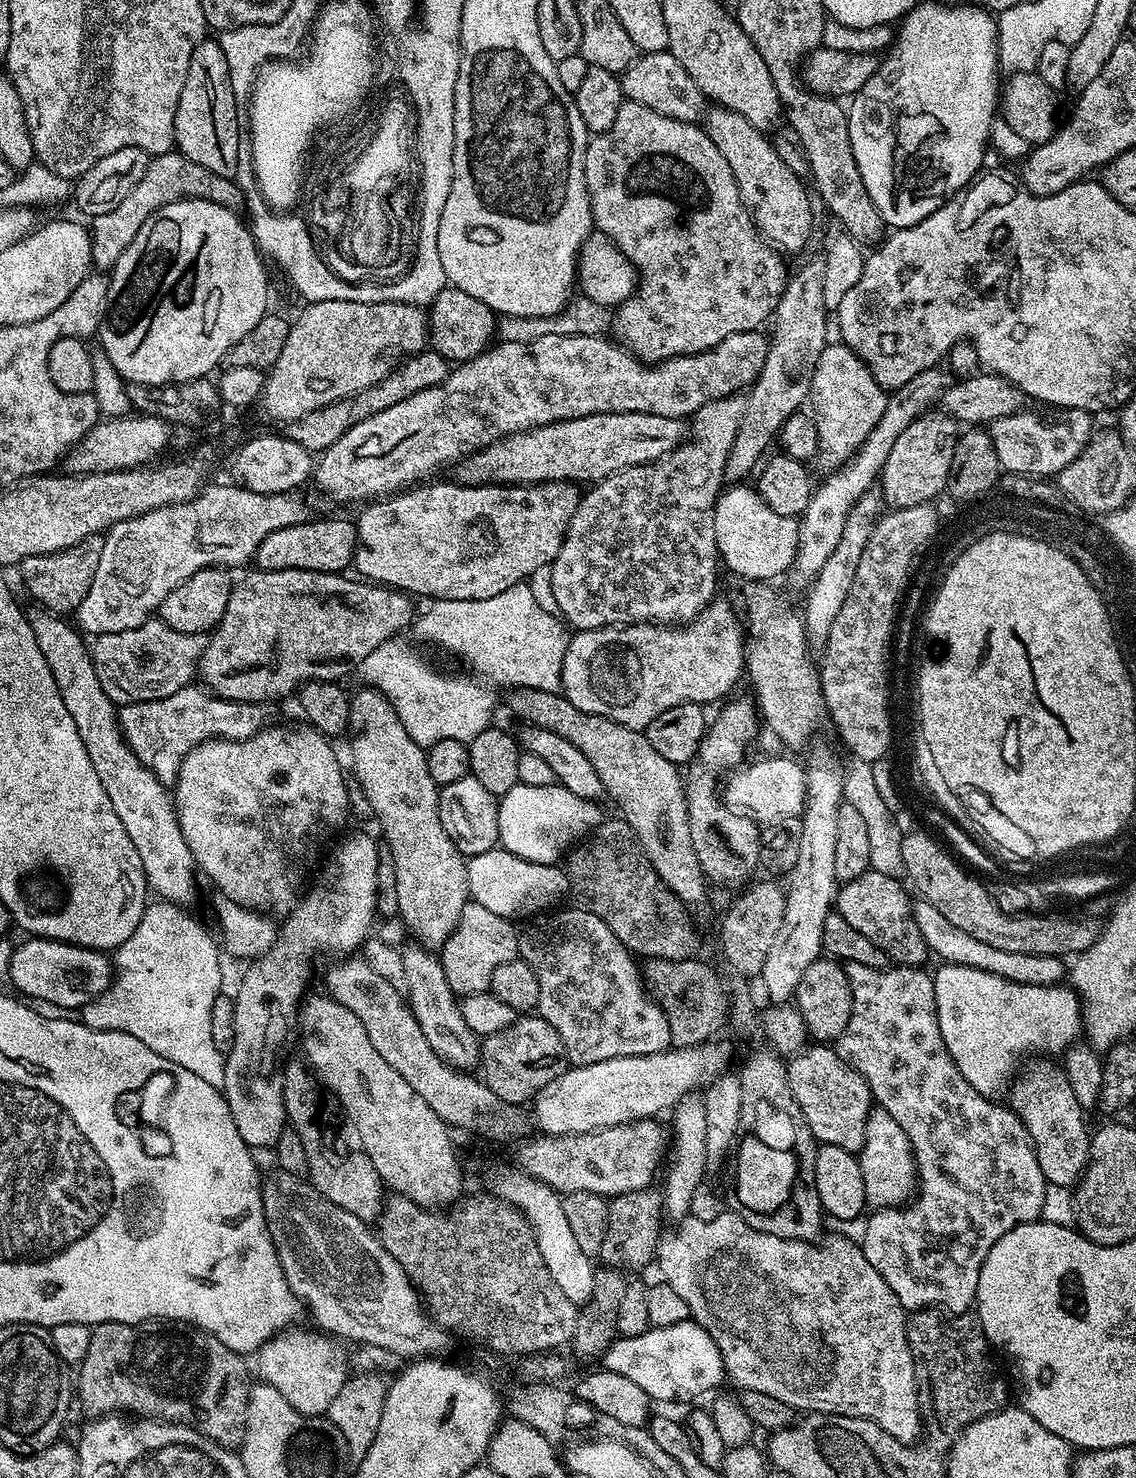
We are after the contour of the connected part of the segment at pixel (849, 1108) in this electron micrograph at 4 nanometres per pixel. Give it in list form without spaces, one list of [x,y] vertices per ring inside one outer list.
[[[816,1042],[811,1046],[795,1053],[787,1061],[790,1090],[817,1142],[830,1146],[842,1146],[842,1150],[853,1154],[859,1153],[864,1144],[868,1114],[874,1107],[870,1086],[866,1082],[866,1078],[862,1078],[862,1074],[858,1074],[858,1070],[854,1070],[848,1061],[840,1057],[840,1053],[836,1051],[835,1047],[824,1042]]]

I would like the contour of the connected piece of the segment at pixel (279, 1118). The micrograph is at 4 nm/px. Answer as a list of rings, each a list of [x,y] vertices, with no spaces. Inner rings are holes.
[[[360,832],[352,836],[332,857],[324,868],[324,873],[316,880],[312,889],[303,893],[296,907],[288,913],[279,929],[274,946],[266,950],[266,954],[256,957],[247,965],[240,985],[234,991],[234,1046],[226,1054],[226,1078],[224,1079],[224,1101],[230,1106],[230,1114],[234,1114],[234,1126],[238,1126],[238,1134],[253,1150],[271,1149],[278,1142],[286,1127],[284,1114],[284,1081],[278,1071],[281,1063],[280,1051],[287,1044],[297,1043],[298,1025],[302,1001],[309,991],[308,979],[312,976],[312,955],[315,952],[329,952],[332,958],[340,958],[361,947],[368,940],[372,931],[372,919],[377,919],[375,904],[375,886],[379,864],[378,844],[366,833]]]

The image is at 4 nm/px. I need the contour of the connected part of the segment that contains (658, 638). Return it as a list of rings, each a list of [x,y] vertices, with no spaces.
[[[713,599],[695,620],[683,626],[622,624],[577,631],[576,636],[569,639],[562,658],[560,692],[574,702],[578,710],[586,710],[586,714],[598,714],[622,726],[641,730],[646,730],[650,722],[654,722],[658,714],[670,710],[670,706],[709,706],[715,700],[723,701],[746,672],[746,628],[737,609],[727,599],[720,599]]]

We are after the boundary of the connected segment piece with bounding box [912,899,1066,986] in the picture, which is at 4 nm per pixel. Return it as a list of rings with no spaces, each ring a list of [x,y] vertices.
[[[917,899],[912,906],[914,922],[918,922],[918,930],[922,930],[922,938],[926,942],[929,953],[936,952],[945,964],[970,966],[978,970],[986,970],[990,974],[998,974],[998,978],[1006,978],[1010,982],[1022,982],[1022,986],[1050,986],[1059,984],[1065,979],[1066,964],[1059,956],[1046,954],[1014,954],[1010,950],[998,950],[998,946],[986,946],[986,942],[978,942],[966,930],[958,930],[930,902]]]

